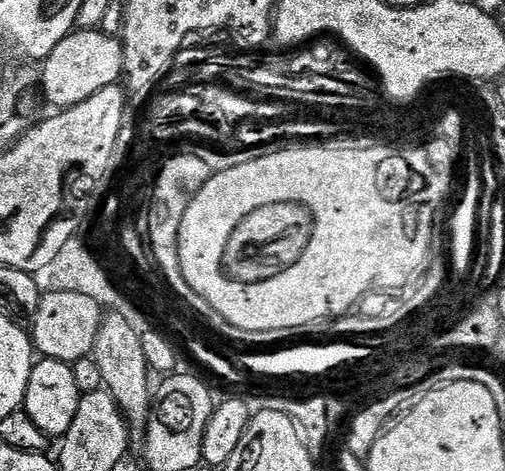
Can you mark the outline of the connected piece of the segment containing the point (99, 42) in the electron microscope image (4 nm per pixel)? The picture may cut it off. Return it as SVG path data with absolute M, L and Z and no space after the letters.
M74 30L49 54L43 63L43 88L45 95L54 103L54 108L64 109L81 103L87 97L99 93L105 86L116 84L125 69L125 49L120 38L104 35L104 30Z

